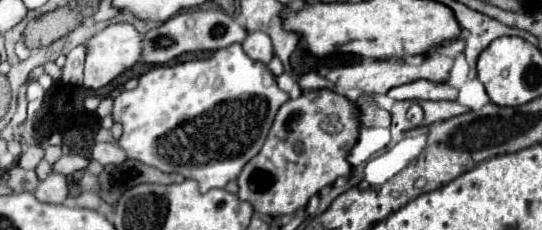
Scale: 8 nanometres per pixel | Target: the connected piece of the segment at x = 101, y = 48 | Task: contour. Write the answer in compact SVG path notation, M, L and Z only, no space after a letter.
M130 23L108 25L100 33L96 33L86 43L88 55L86 55L86 69L84 69L84 87L100 89L100 87L108 85L112 79L116 79L122 71L126 71L134 63L138 63L140 55L142 55L142 37L144 35Z

